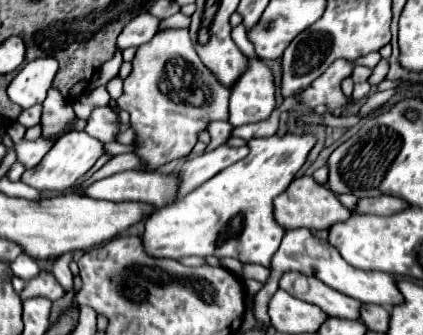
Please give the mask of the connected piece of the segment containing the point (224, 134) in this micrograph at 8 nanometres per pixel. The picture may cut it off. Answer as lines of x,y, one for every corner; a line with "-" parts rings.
210,122
210,126
208,126
210,143
205,149
205,153
216,149
220,145
223,145
224,142
230,138
230,130
232,130
232,126
230,126
228,122

